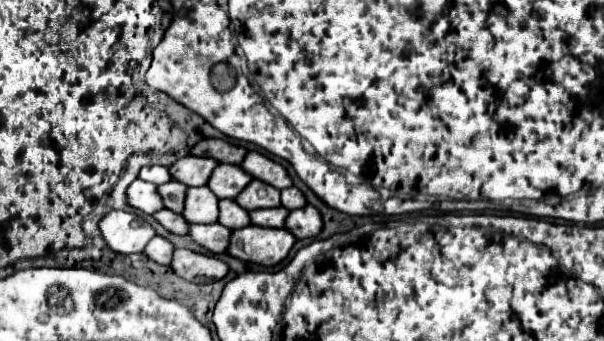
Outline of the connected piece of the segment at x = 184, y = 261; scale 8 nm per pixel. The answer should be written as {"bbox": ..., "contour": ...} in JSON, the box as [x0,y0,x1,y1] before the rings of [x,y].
{"bbox":[171,250,229,282],"contour":[[[175,250],[175,260],[171,262],[171,268],[175,270],[175,274],[191,282],[221,280],[229,272],[229,266],[223,260],[193,250]]]}

